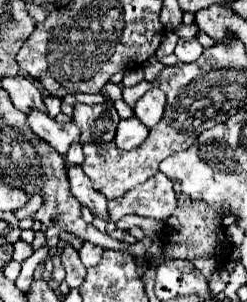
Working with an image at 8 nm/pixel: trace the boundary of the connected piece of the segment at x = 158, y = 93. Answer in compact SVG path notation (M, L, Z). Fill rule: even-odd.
M154 87L148 93L144 93L138 103L134 105L134 115L148 127L152 129L160 119L162 119L162 111L166 105L166 95L162 89Z

